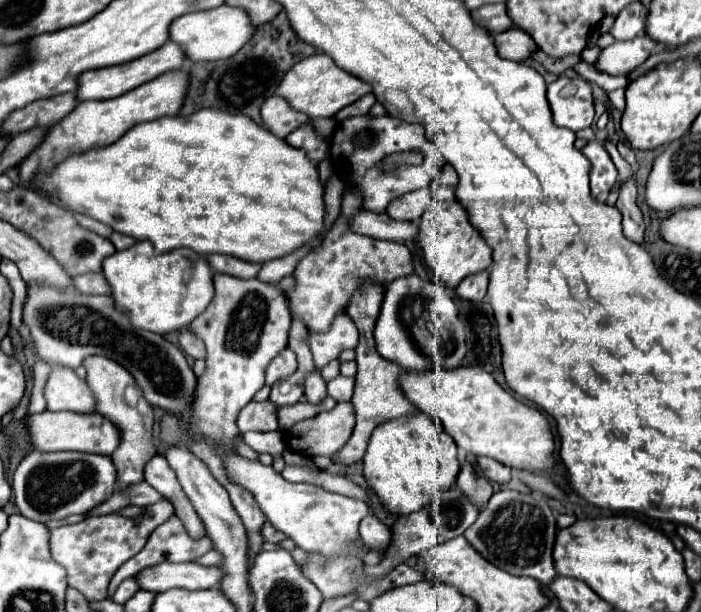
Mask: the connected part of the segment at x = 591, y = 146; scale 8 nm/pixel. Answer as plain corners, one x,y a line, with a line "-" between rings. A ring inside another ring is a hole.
590,141
582,149
582,153
592,163
592,169
590,169
590,191
592,191
592,195
600,197
600,195
610,193
610,189
614,187
614,183
618,179
618,171
614,167
608,151
604,149
604,145
598,141

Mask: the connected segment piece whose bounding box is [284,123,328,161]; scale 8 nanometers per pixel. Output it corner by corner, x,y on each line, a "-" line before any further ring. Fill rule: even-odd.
306,123
302,127
298,127
294,133
290,133
284,139
288,145
304,149
308,157
312,157
314,161
322,161
328,159
328,143

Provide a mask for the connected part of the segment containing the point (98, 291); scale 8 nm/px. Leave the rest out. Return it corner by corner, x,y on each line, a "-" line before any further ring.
86,273
86,275
78,275
72,277
74,285
78,291
88,293
88,295
108,295
108,283
104,281
104,277
100,273

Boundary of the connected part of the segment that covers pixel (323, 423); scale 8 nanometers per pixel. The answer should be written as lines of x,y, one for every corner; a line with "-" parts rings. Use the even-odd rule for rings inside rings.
336,403
332,411
318,413
316,417
298,421
294,427
282,431
282,439
288,449
298,451
306,457
318,457
318,455
334,455
352,435
354,429
354,407
352,403

